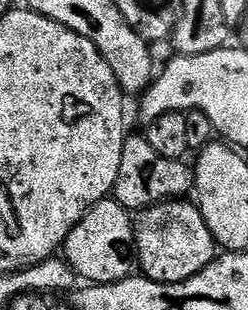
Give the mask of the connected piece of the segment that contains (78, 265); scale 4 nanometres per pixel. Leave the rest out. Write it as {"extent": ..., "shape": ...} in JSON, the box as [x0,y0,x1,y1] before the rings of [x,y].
{"extent":[61,196,137,284],"shape":[[[108,196],[75,225],[61,250],[80,279],[87,278],[83,280],[91,284],[119,282],[133,274],[131,262],[133,266],[137,254],[136,223],[123,205],[115,201],[114,197]]]}

